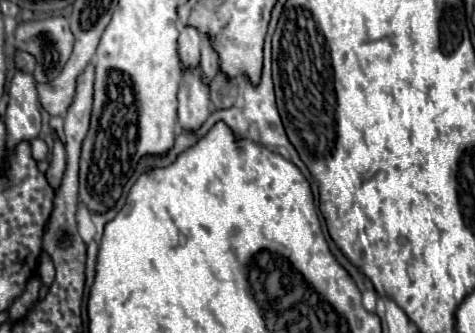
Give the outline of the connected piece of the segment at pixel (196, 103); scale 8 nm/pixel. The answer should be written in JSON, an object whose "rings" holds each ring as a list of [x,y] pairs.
{"rings":[[[199,68],[185,70],[183,82],[179,86],[179,128],[199,130],[209,114],[209,86],[201,82]]]}

